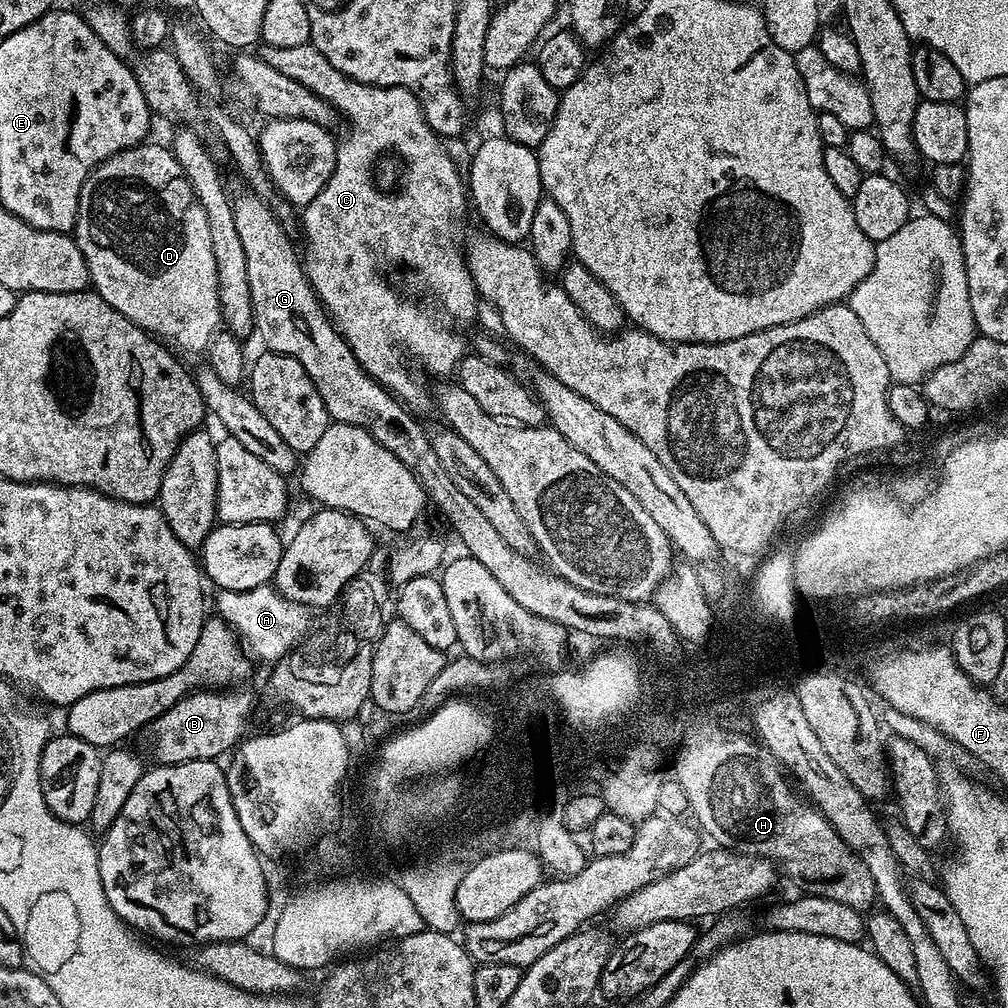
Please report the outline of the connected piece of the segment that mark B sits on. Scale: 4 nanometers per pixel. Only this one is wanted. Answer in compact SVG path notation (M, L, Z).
M193 690L187 696L182 697L166 714L162 714L150 725L152 732L152 756L157 765L181 764L194 760L221 759L220 755L231 753L241 743L245 735L244 727L252 716L252 696L248 692L236 692L240 690Z

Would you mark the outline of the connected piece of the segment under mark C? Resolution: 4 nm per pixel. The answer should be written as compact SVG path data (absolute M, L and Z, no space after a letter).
M311 42L302 46L270 46L266 43L261 43L258 48L258 55L261 60L265 60L270 66L274 66L274 70L282 70L282 74L286 74L286 78L294 78L294 82L302 82L302 86L306 86L306 90L310 90L314 94L321 96L330 107L336 109L341 117L348 116L348 120L352 123L352 132L348 132L336 145L336 161L334 162L334 174L326 182L326 186L322 186L322 190L318 190L318 194L309 204L303 205L304 220L302 216L302 228L304 224L304 252L302 248L302 263L304 273L307 274L309 282L312 284L312 289L316 291L320 297L321 305L326 309L331 321L336 325L340 335L350 346L350 350L358 358L361 368L376 381L382 388L387 388L405 408L413 413L421 414L429 407L433 407L434 400L428 392L412 377L412 372L408 367L411 364L418 364L425 368L432 376L444 376L440 378L448 378L448 376L457 371L460 363L463 362L466 355L464 349L464 340L452 328L444 328L444 324L440 320L435 320L430 313L424 308L419 308L412 300L407 300L404 296L399 296L394 289L388 285L388 280L380 271L387 264L405 264L408 268L413 268L414 271L420 272L422 279L428 283L428 288L434 295L440 299L440 304L453 316L456 320L472 320L476 316L476 300L478 301L478 291L476 283L472 277L472 271L468 268L468 261L464 258L462 251L462 235L460 236L459 224L464 220L464 211L469 211L470 196L466 191L466 180L456 169L453 153L444 149L444 141L436 135L426 118L424 111L420 105L420 99L410 90L405 88L379 88L373 84L363 84L357 80L352 80L346 74L342 74L342 70L334 70L334 66L330 66L330 62L326 58L326 54L318 51Z

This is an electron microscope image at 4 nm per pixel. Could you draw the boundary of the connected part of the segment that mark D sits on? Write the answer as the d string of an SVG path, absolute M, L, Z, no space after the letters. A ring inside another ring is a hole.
M151 142L135 144L133 148L115 152L110 158L102 161L86 178L86 182L82 186L74 239L82 250L82 258L86 258L91 287L96 295L101 296L110 307L121 312L125 318L144 329L145 332L155 334L161 341L171 345L173 349L181 348L184 352L202 352L202 354L209 351L216 331L222 328L218 266L214 260L214 246L210 246L210 225L206 222L206 210L202 210L202 206L196 200L190 182L184 177L182 166L178 166L176 155L173 154L171 147L164 145L163 148L162 145L151 144Z

